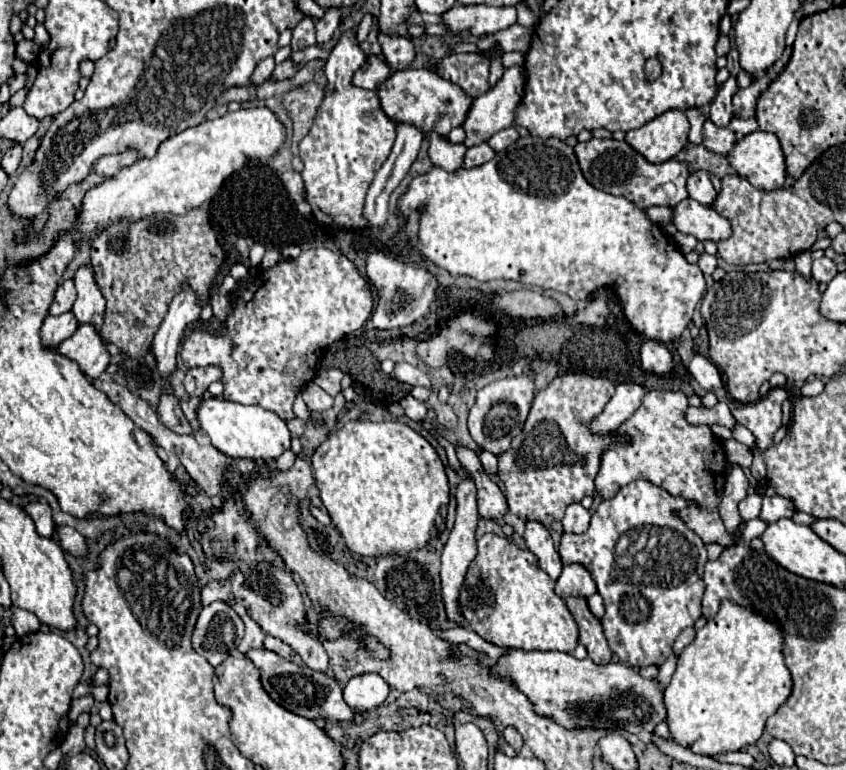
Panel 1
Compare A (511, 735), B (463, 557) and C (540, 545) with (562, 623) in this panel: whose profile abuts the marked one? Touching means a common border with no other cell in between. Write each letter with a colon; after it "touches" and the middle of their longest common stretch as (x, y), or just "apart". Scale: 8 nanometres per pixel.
A: apart
B: touches (462, 583)
C: touches (539, 566)

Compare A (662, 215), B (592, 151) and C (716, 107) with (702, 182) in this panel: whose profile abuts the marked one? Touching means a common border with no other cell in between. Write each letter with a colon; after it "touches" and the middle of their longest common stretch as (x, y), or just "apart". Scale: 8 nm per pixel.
A: apart
B: touches (686, 183)
C: apart

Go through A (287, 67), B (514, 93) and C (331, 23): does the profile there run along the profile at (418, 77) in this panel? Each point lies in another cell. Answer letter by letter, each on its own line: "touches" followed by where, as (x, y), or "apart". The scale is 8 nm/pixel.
A: apart
B: touches (468, 111)
C: apart

